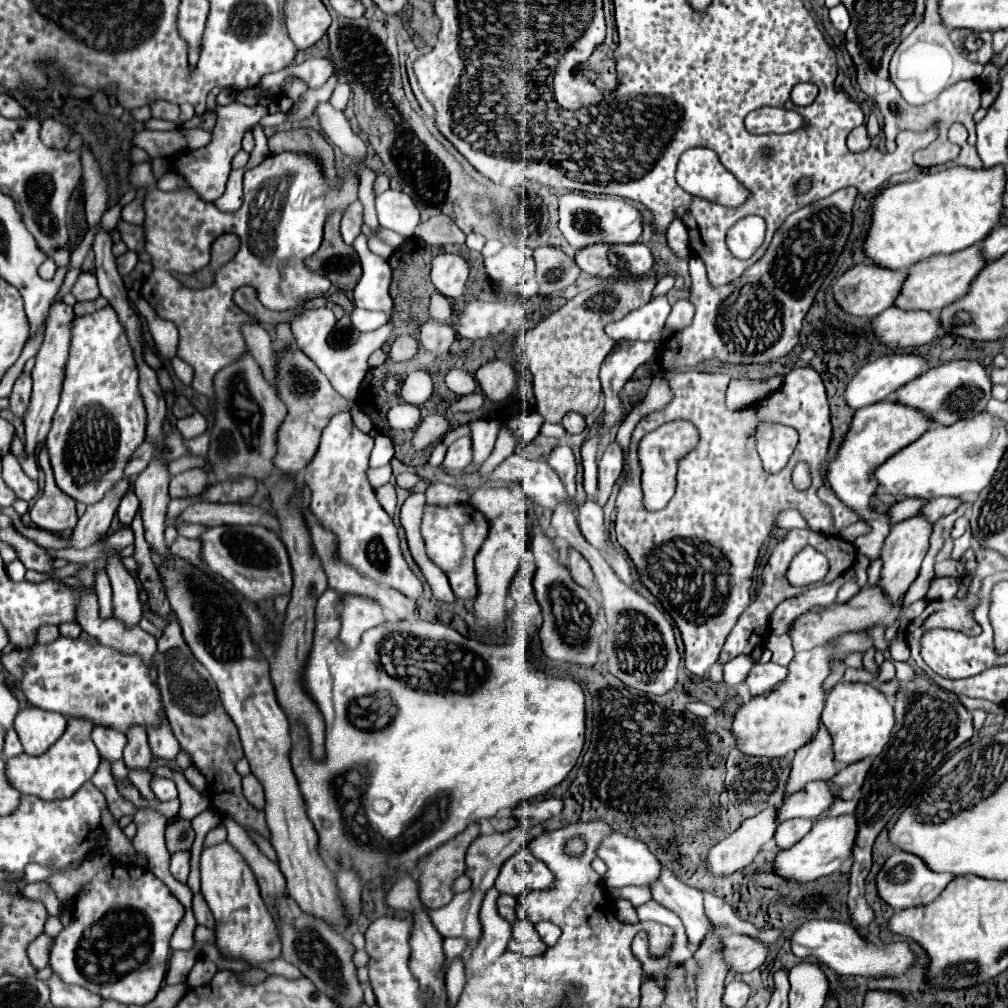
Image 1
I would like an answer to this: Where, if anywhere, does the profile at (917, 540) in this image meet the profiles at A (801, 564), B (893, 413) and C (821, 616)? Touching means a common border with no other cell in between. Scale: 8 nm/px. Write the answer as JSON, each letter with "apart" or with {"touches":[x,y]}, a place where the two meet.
{"A":"apart","B":{"touches":[883,544]},"C":{"touches":[887,596]}}

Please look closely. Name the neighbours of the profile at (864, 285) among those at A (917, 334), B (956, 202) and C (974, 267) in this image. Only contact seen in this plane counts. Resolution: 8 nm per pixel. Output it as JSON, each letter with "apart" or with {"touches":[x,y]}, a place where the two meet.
{"A":{"touches":[881,312]},"B":{"touches":[885,267]},"C":{"touches":[900,289]}}

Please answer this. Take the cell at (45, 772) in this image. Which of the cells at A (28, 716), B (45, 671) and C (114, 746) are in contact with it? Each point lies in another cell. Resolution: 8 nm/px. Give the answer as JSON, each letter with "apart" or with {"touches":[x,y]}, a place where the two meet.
{"A":{"touches":[51,746]},"B":{"touches":[83,718]},"C":{"touches":[94,743]}}

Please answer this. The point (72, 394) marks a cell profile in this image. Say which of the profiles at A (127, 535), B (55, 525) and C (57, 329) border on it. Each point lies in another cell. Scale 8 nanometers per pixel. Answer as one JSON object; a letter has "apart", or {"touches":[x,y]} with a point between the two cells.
{"A":"apart","B":{"touches":[54,476]},"C":{"touches":[63,380]}}

